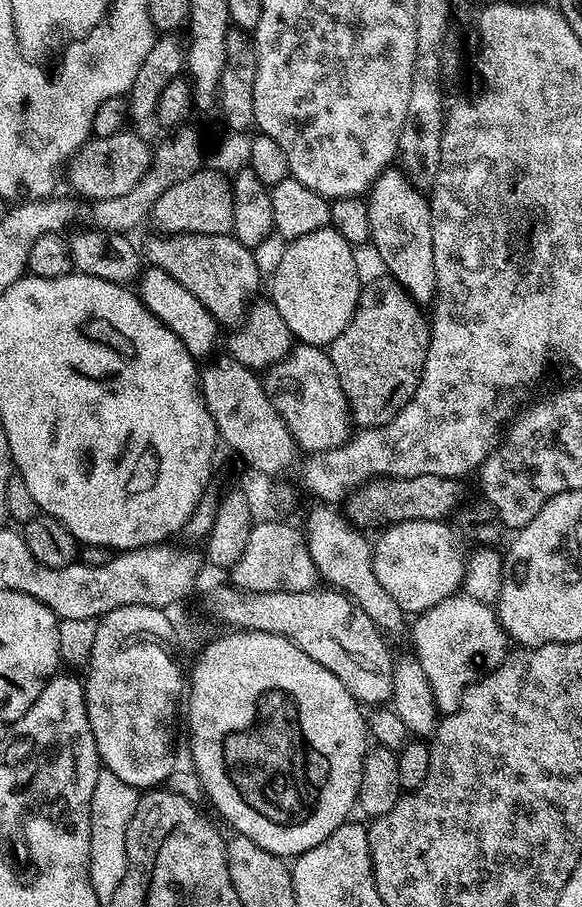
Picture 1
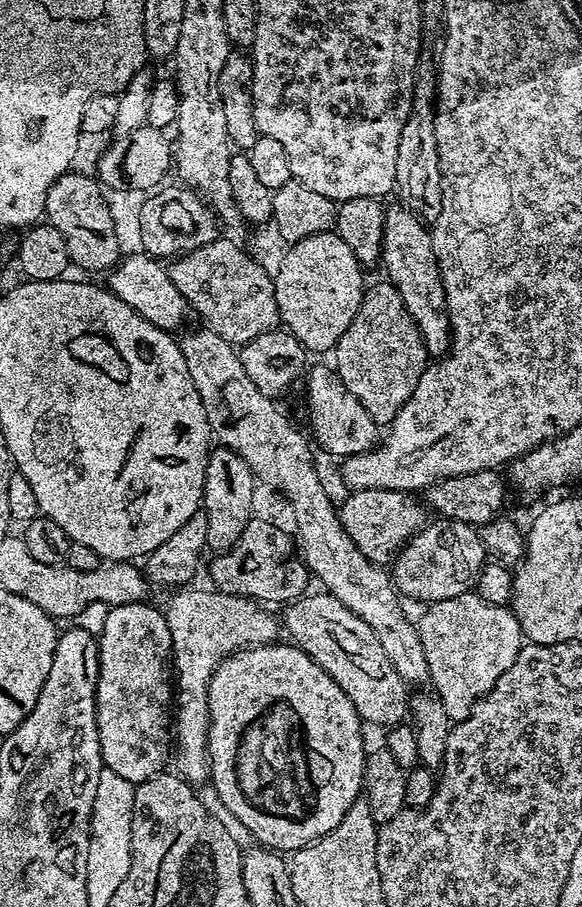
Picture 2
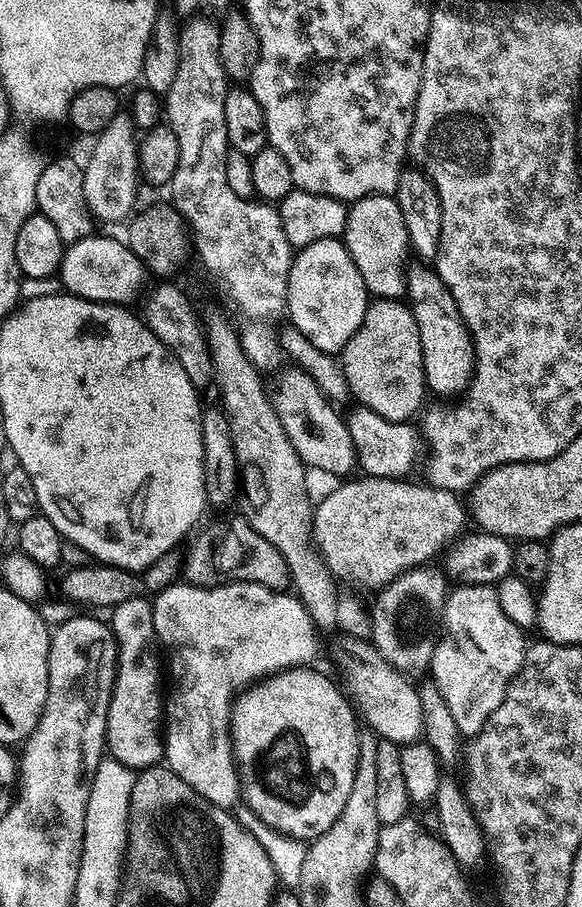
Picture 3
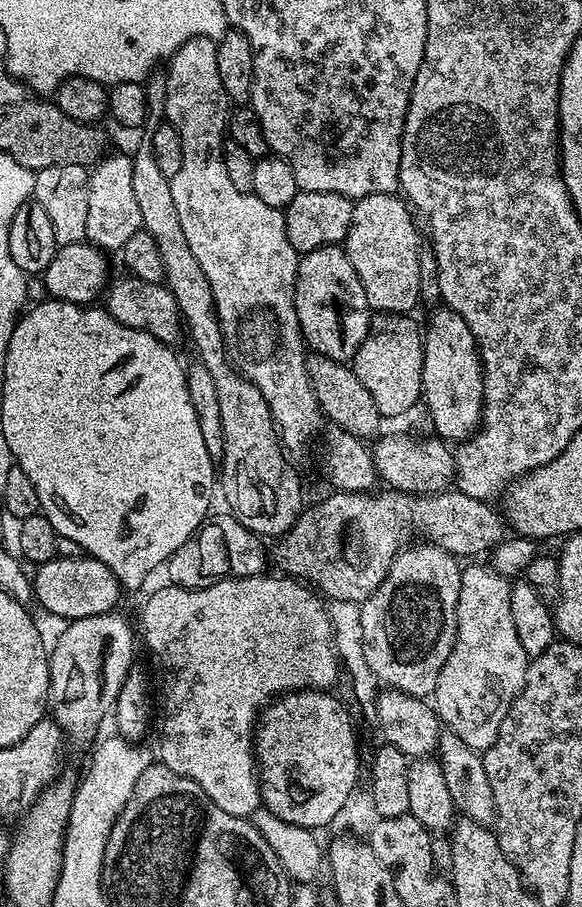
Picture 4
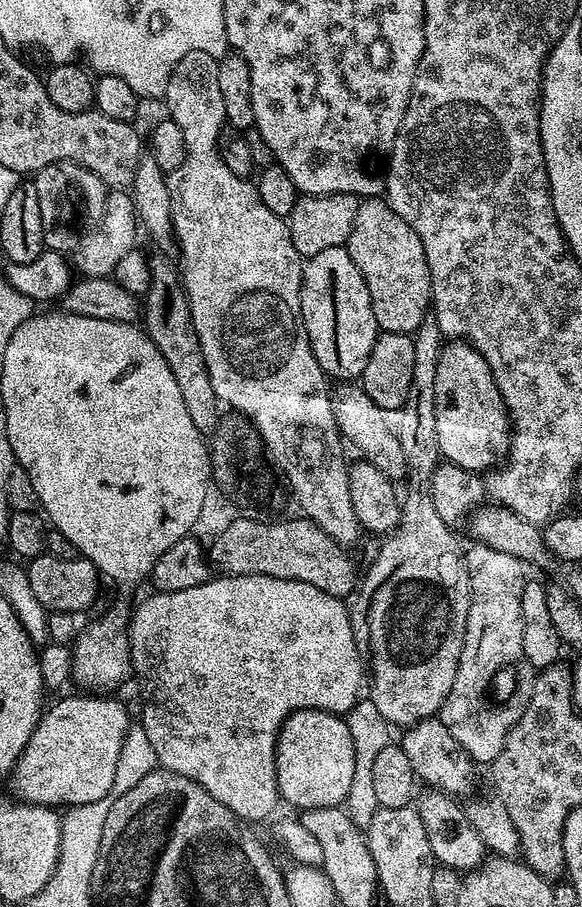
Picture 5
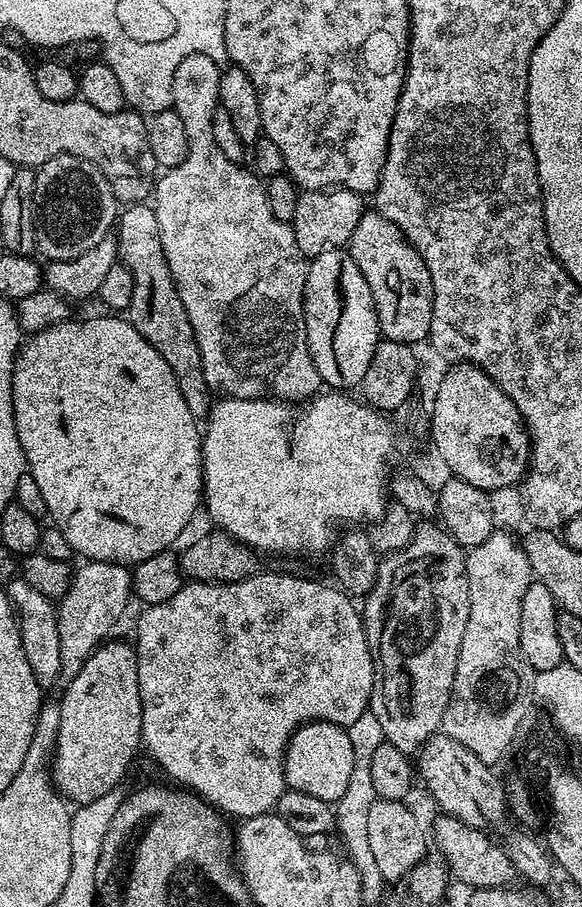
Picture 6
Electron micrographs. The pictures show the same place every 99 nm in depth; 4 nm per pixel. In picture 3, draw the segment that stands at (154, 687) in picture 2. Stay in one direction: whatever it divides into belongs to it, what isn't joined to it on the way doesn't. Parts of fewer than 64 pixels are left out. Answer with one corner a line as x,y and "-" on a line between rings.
129,595
110,612
110,627
116,637
118,651
116,681
108,711
106,748
111,759
133,770
143,770
159,765
164,760
162,721
165,719
165,701
162,699
162,688
160,692
162,656
158,651
152,605
147,599
144,601
136,595

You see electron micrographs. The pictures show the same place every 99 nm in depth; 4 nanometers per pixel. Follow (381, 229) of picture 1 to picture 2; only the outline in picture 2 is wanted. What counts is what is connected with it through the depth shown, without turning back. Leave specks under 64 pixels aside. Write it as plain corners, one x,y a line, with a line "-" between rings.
405,206
389,207
384,213
382,234
382,268
388,271
387,283
393,284
410,310
410,318
422,334
429,357
448,355
452,347
452,327
448,317
446,290
442,286
440,267
434,258
434,246
429,225

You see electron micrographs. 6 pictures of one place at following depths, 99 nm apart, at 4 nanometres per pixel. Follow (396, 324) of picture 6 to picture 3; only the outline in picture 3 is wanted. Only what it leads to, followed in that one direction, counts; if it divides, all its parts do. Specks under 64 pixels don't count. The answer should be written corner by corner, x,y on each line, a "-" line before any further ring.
395,195
364,196
361,200
351,201
342,239
350,258
354,258
354,266
358,266
358,274
362,274
362,282
369,294
382,300
398,300
405,295
404,259
410,256
410,245

